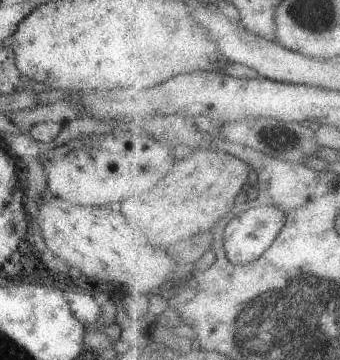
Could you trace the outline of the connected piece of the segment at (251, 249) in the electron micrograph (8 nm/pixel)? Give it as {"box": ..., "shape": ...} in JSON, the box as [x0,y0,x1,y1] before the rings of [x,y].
{"box":[225,205,288,264],"shape":[[[280,205],[256,206],[238,214],[226,228],[225,244],[229,258],[237,264],[251,264],[258,261],[274,243],[288,221],[288,209]]]}

